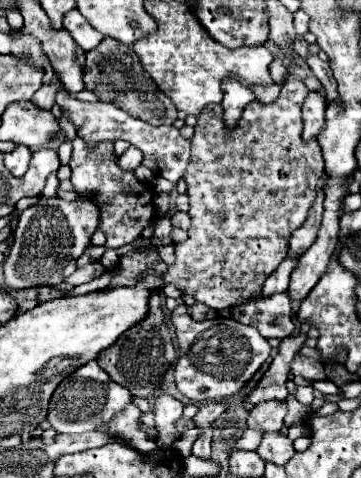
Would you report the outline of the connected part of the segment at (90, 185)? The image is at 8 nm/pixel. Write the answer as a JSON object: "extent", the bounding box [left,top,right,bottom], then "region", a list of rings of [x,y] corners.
{"extent":[71,136,155,268],"region":[[[79,136],[73,140],[73,156],[71,156],[71,182],[79,196],[91,200],[99,208],[99,230],[105,232],[107,241],[103,246],[94,246],[77,259],[77,268],[85,266],[93,259],[100,260],[107,249],[117,249],[125,244],[133,244],[141,238],[145,228],[155,226],[155,204],[153,204],[153,186],[147,182],[139,182],[133,172],[125,172],[117,164],[117,156],[113,152],[113,142],[97,144],[93,152],[85,148]]]}

